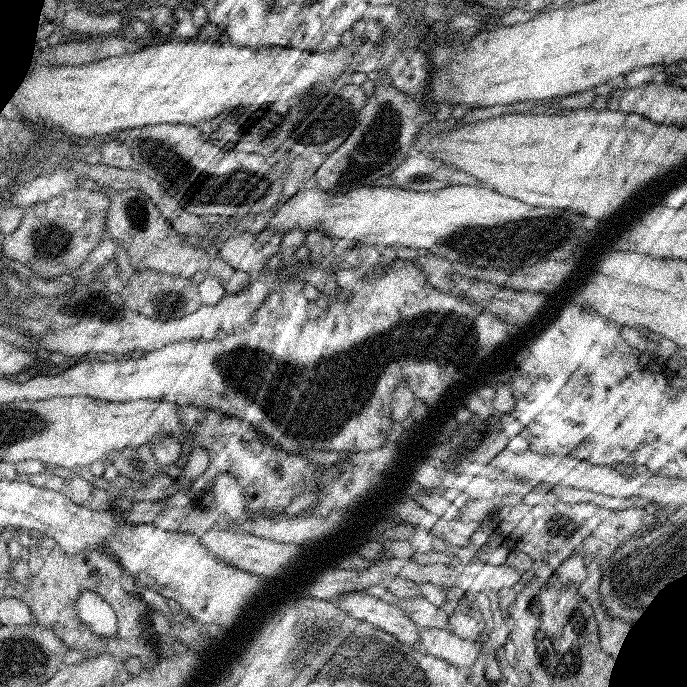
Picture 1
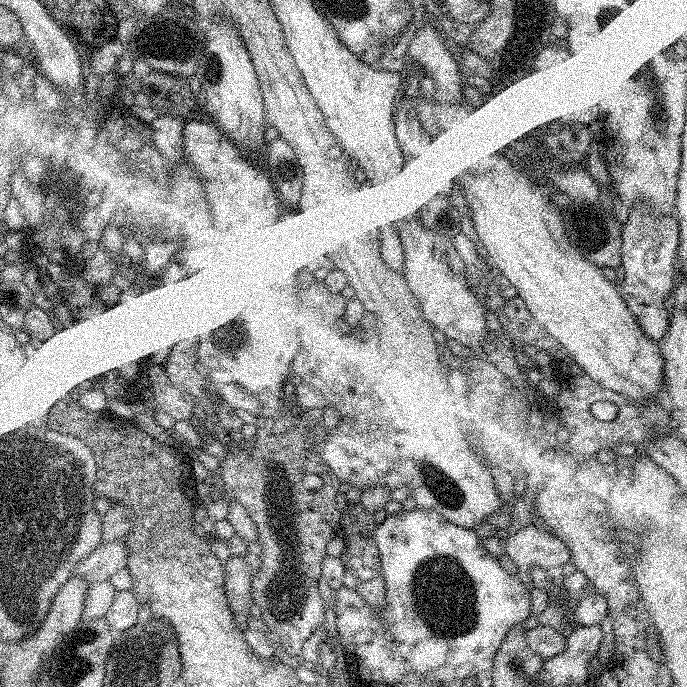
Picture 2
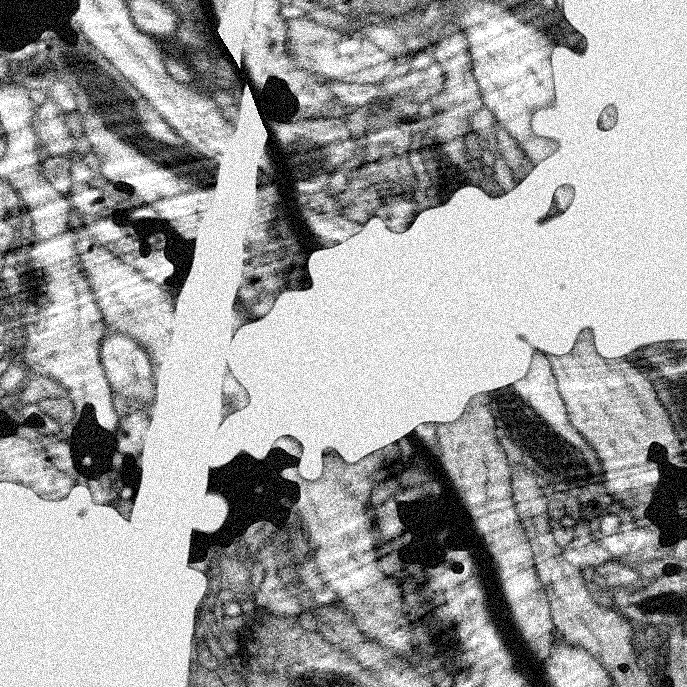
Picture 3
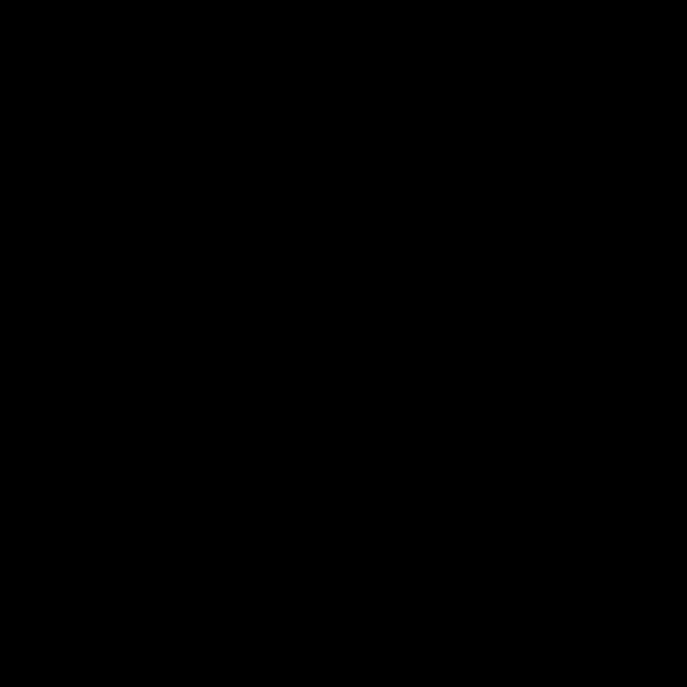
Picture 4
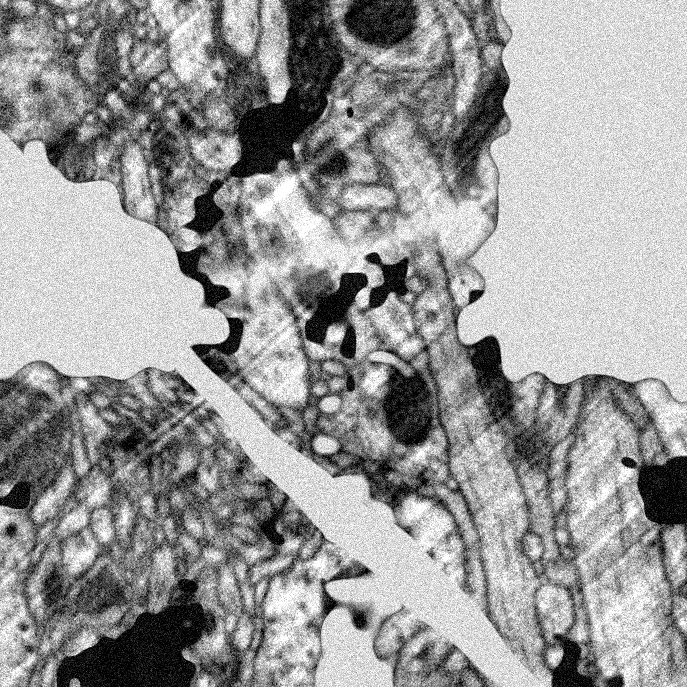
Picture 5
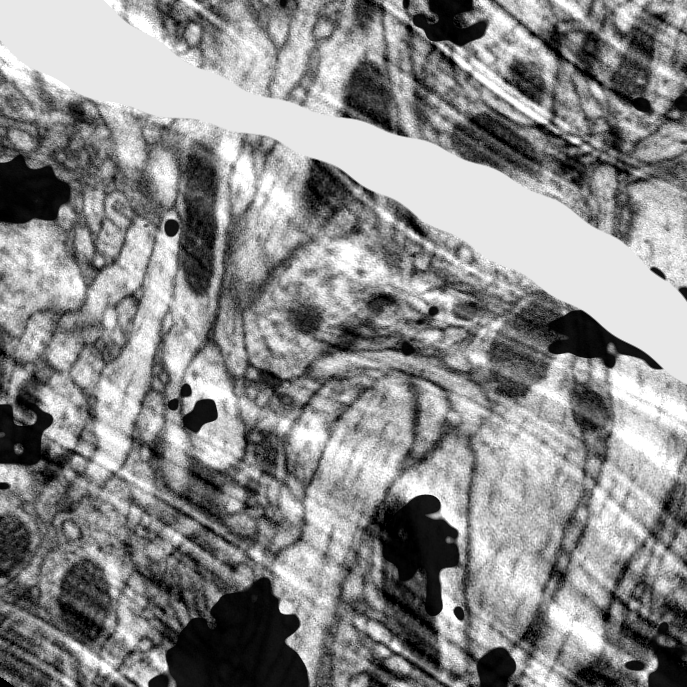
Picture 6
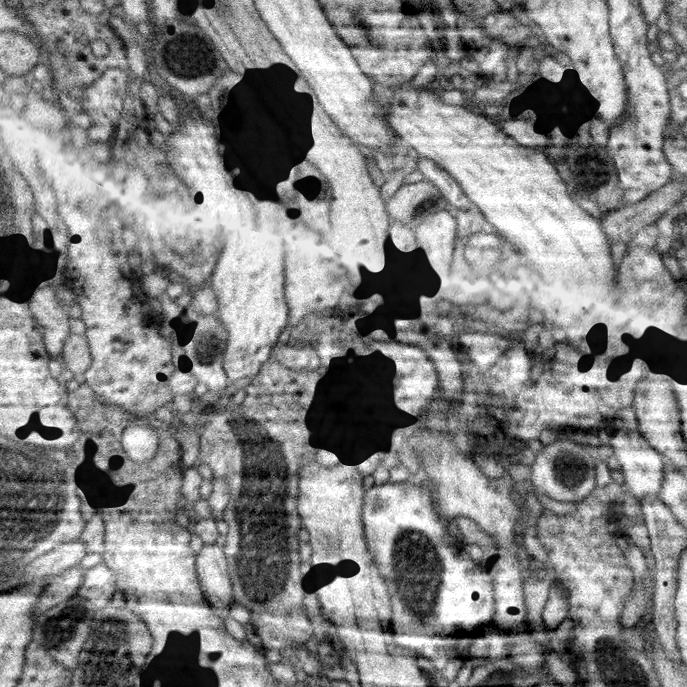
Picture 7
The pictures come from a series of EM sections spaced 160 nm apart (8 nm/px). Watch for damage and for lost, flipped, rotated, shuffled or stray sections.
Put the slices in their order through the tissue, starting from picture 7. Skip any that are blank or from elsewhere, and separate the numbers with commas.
7, 2, 5, 1, 3, 6

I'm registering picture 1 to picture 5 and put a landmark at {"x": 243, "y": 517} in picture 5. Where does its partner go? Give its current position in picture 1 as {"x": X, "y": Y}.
{"x": 451, "y": 464}

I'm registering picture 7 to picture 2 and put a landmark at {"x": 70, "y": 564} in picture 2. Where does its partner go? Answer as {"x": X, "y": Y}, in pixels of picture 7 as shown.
{"x": 60, "y": 543}

